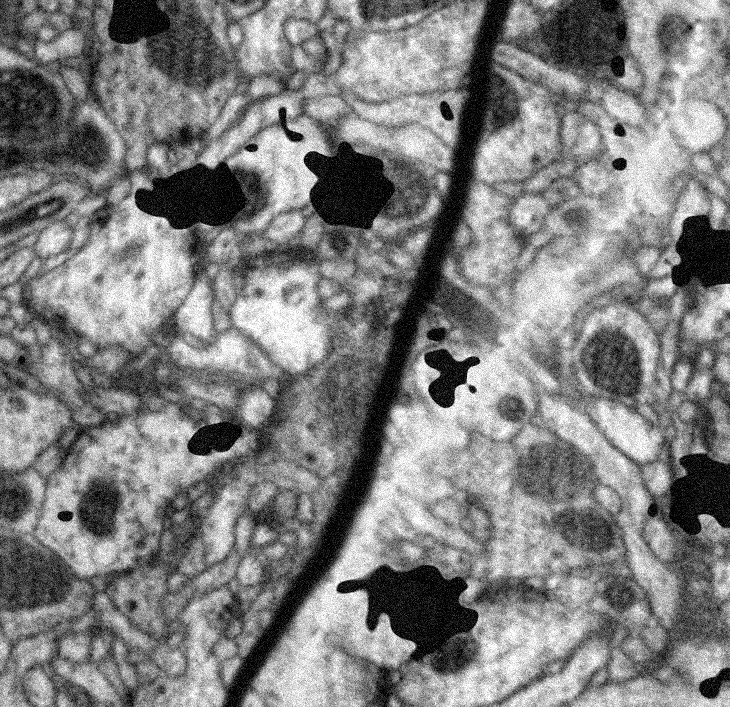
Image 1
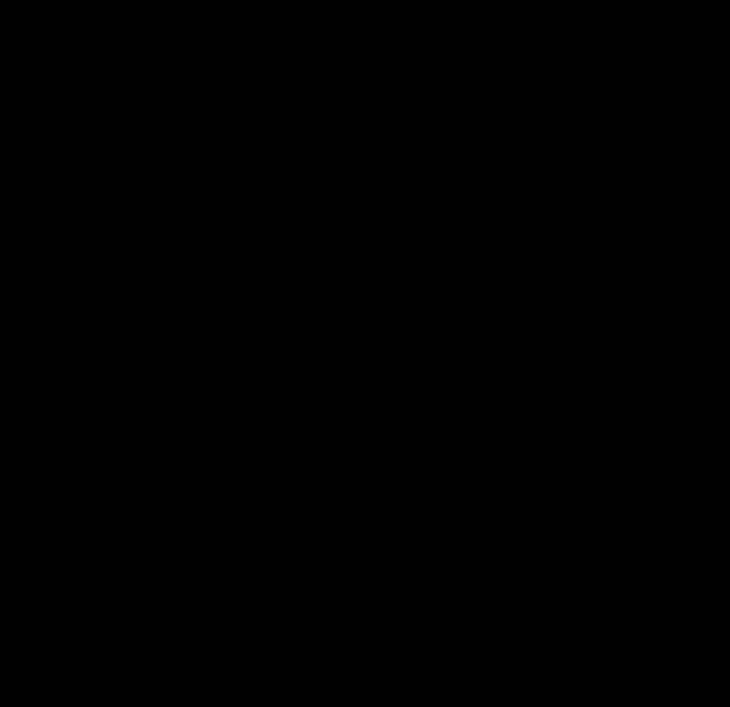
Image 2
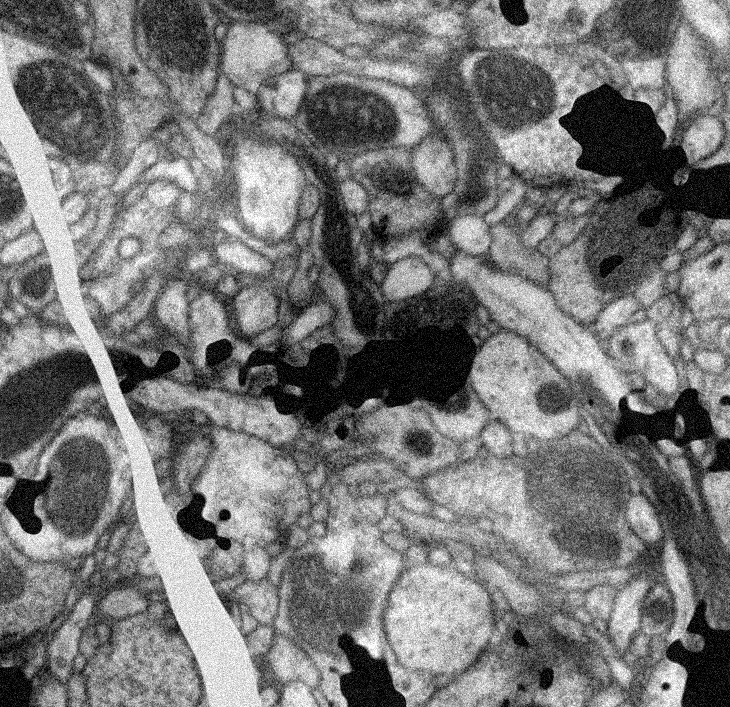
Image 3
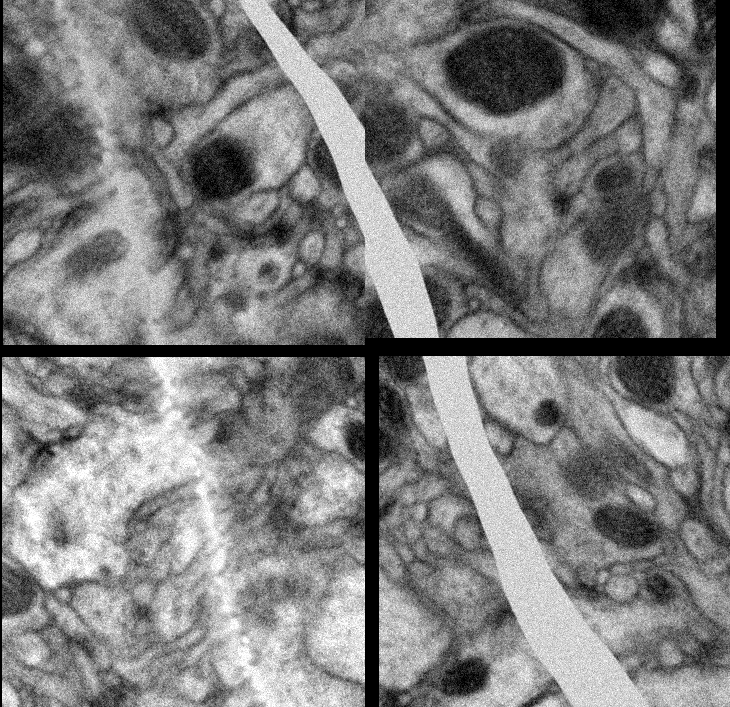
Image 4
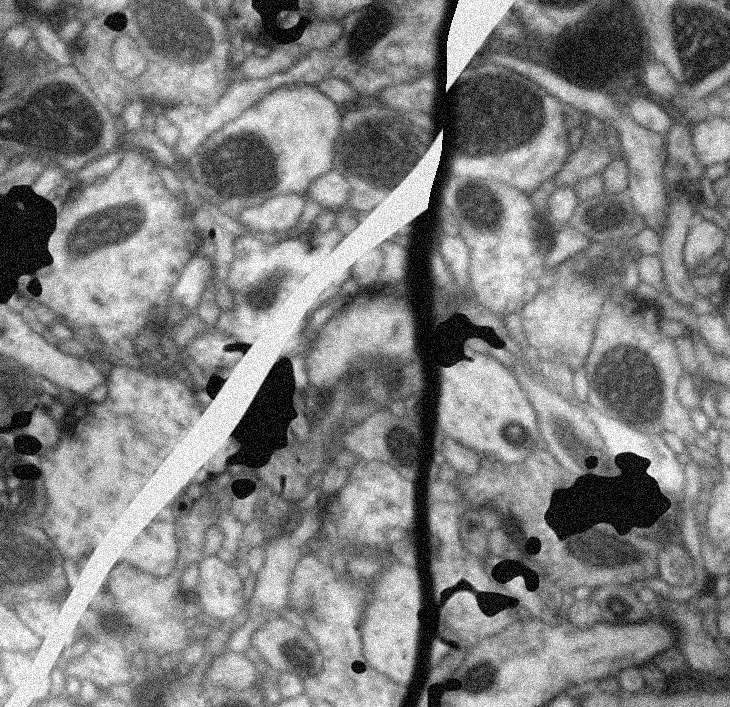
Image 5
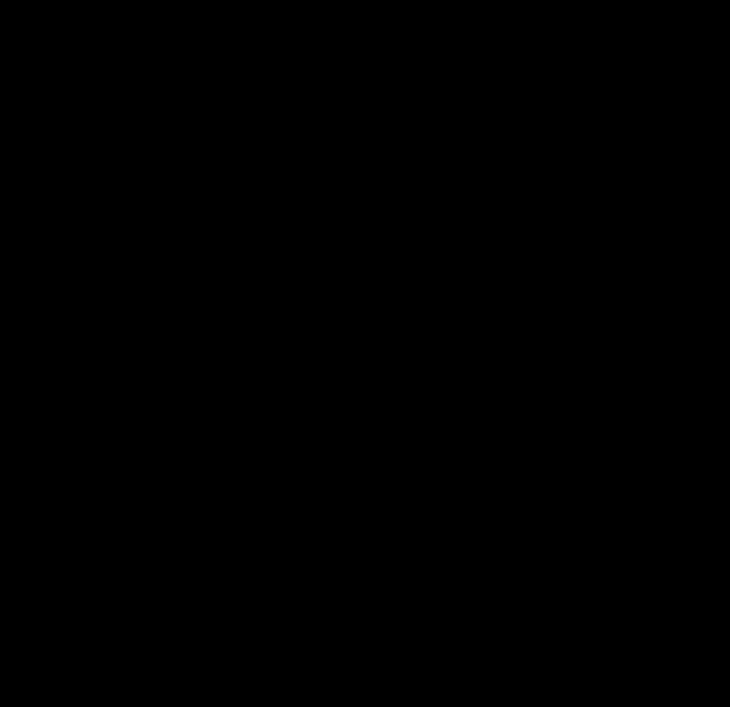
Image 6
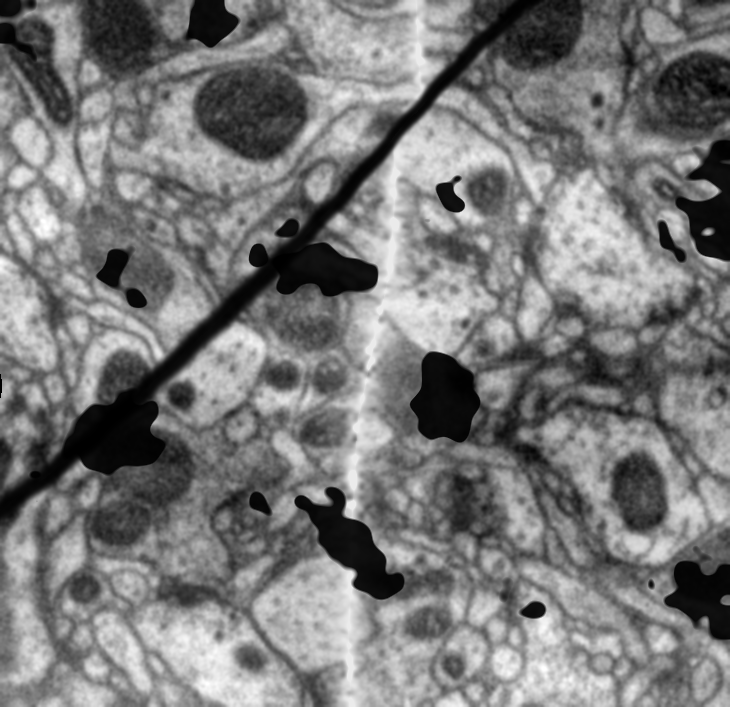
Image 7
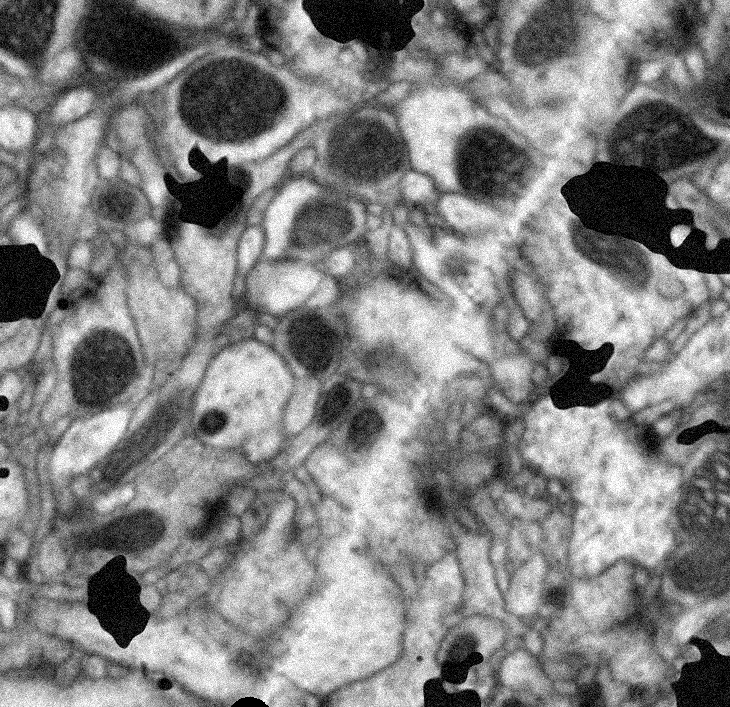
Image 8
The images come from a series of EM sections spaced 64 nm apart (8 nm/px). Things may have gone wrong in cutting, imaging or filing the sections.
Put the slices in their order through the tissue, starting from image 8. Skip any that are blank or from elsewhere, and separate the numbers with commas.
8, 5, 4, 1, 7, 3

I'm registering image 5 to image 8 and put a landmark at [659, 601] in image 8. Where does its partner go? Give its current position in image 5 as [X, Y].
[65, 589]

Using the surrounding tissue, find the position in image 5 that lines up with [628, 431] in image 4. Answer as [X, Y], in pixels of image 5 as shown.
[611, 450]

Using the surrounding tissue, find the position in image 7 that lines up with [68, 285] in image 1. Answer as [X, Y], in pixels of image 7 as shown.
[662, 275]

